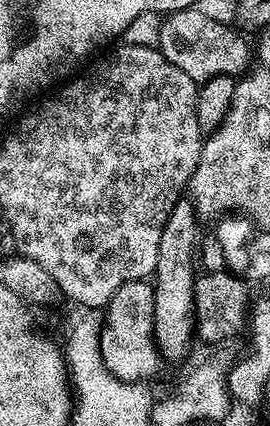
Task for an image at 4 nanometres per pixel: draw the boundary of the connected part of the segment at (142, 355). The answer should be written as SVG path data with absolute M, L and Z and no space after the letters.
M132 280L124 283L105 308L105 327L100 338L102 359L108 372L121 381L141 384L157 375L163 357L153 336L154 290L150 281Z

